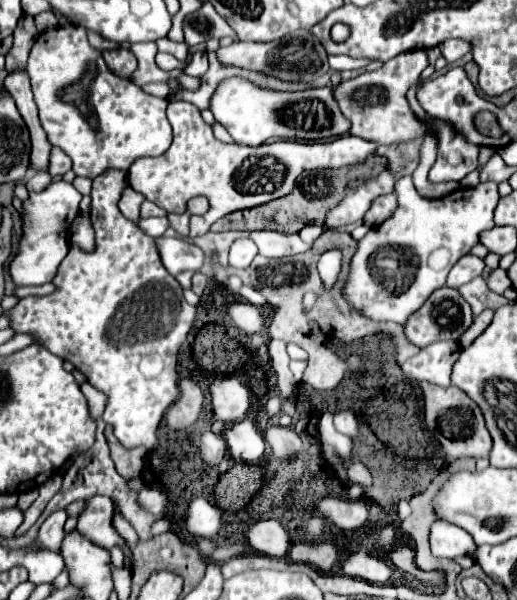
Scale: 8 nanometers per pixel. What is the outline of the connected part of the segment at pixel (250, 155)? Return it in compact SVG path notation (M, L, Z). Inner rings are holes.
M171 100L167 108L167 118L173 126L173 144L171 148L157 156L157 158L141 158L135 160L129 168L129 186L141 192L147 200L155 202L159 208L165 208L167 212L183 214L185 204L193 196L207 196L209 198L209 212L203 216L191 216L191 236L201 236L209 230L213 222L223 218L229 212L261 206L265 202L271 202L275 198L287 196L293 192L293 184L301 172L315 170L315 168L341 168L349 164L361 164L361 160L367 160L369 154L375 154L377 144L357 138L353 134L345 134L333 142L293 142L293 140L277 140L261 146L239 146L239 144L225 144L217 140L211 132L211 126L201 118L201 112L197 106L183 102L183 100Z

